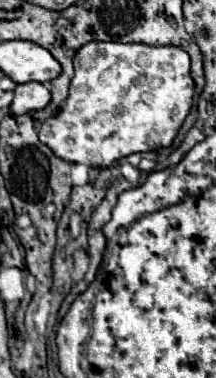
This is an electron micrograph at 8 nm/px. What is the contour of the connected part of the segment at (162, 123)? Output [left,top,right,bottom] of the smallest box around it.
[39,42,195,168]

